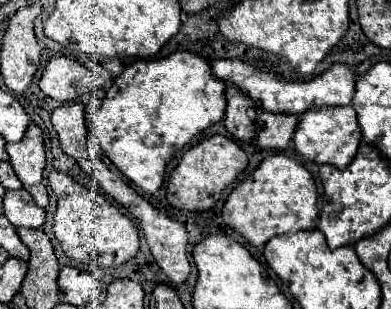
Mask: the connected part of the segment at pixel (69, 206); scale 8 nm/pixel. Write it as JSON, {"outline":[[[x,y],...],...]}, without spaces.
{"outline":[[[58,170],[50,172],[48,184],[58,198],[58,208],[54,212],[54,234],[68,258],[80,264],[96,264],[104,268],[120,266],[134,258],[138,252],[138,228],[106,196],[74,182]]]}

